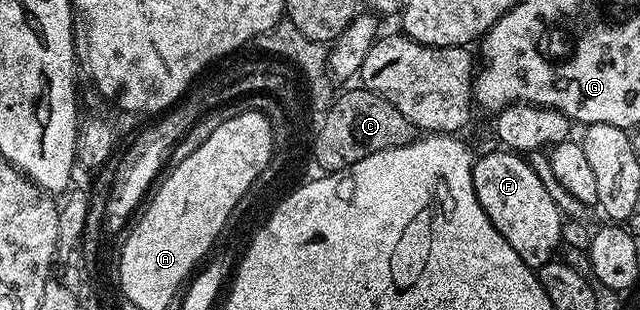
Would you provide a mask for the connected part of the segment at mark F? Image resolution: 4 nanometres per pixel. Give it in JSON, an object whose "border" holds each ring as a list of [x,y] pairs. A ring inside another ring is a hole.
{"border":[[[495,149],[472,164],[474,193],[494,229],[506,237],[510,249],[526,261],[526,265],[539,269],[553,262],[556,246],[560,243],[560,221],[562,214],[553,198],[534,173],[529,160],[507,149]]]}

